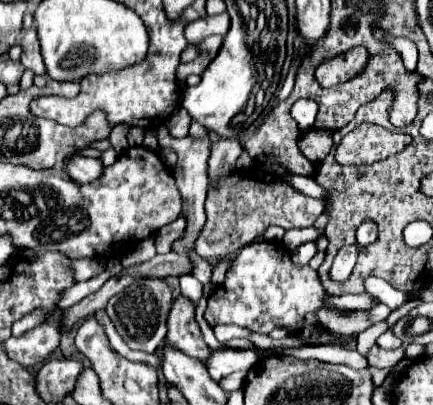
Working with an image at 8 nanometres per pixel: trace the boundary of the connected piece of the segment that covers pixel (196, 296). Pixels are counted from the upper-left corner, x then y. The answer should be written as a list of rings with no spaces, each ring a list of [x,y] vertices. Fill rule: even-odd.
[[[192,275],[180,276],[179,284],[182,294],[189,298],[196,307],[203,294],[202,284]]]

